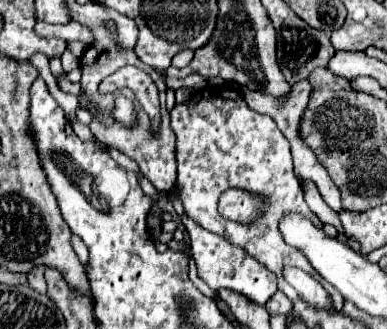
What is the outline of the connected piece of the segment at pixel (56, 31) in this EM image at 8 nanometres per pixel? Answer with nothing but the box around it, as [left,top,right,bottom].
[35,22,93,46]

